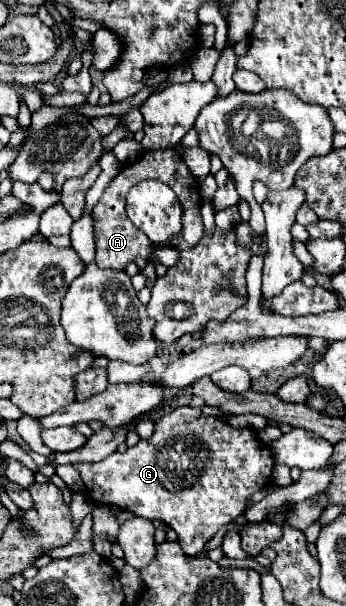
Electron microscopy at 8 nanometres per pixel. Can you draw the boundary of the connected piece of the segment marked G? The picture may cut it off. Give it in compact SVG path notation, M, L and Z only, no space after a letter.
M177 407L155 421L155 433L149 439L141 439L125 453L113 453L99 463L73 465L85 485L87 497L97 505L127 509L139 517L167 523L179 535L179 545L187 555L199 555L205 543L235 517L243 515L247 499L271 483L273 461L271 449L265 447L257 431L233 429L217 417L203 417L201 409Z

